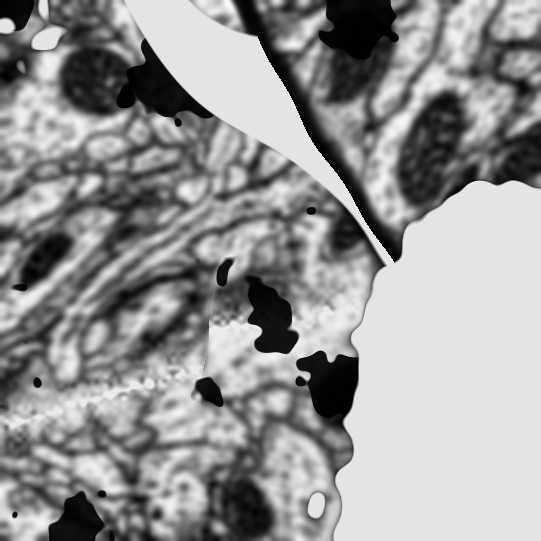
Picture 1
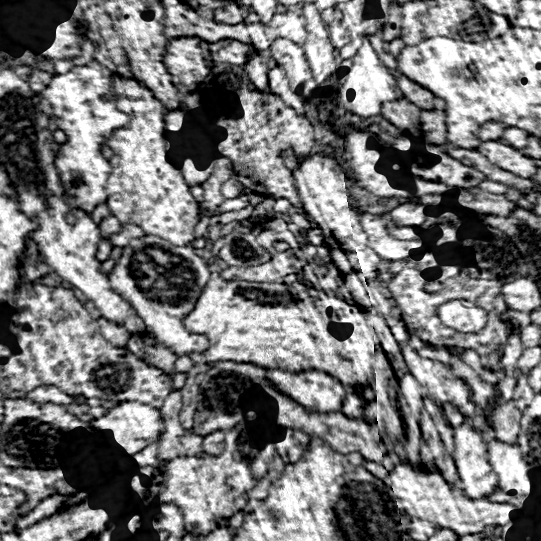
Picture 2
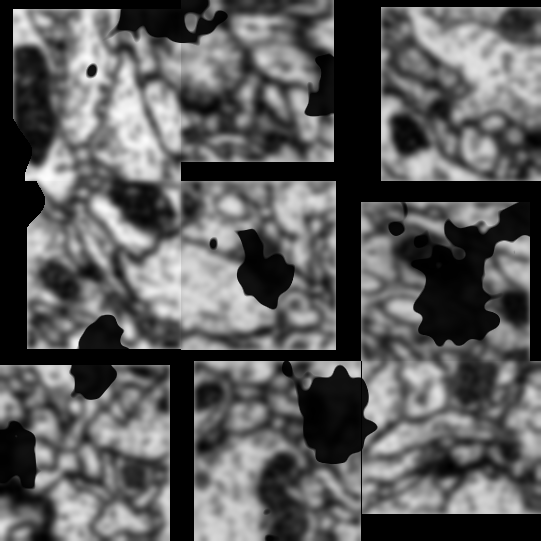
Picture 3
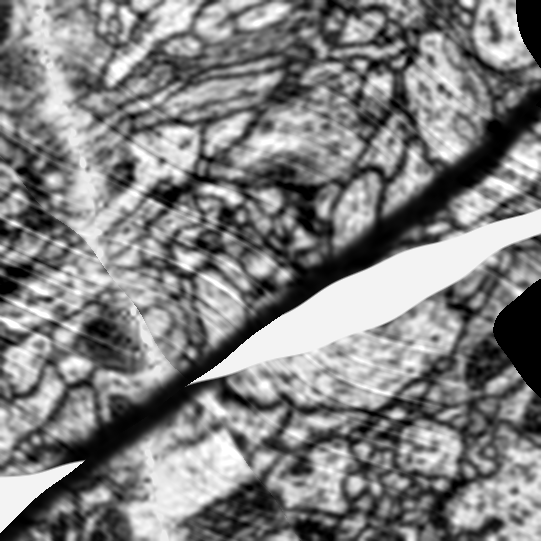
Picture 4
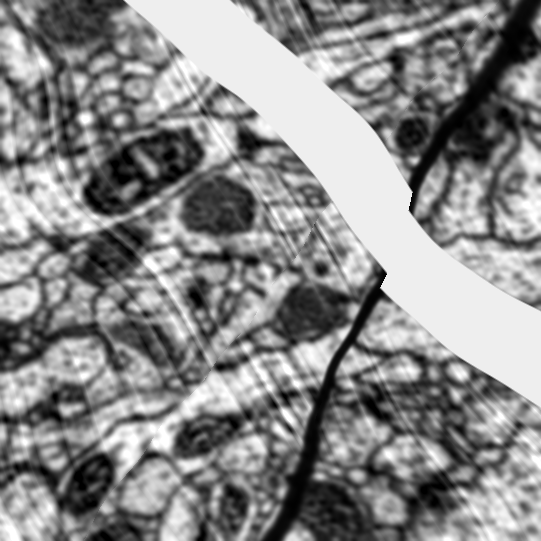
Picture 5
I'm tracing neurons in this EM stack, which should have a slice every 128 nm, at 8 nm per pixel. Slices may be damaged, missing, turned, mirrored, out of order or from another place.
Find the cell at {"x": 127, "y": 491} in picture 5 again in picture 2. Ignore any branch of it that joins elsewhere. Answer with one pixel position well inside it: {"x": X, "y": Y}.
{"x": 476, "y": 479}

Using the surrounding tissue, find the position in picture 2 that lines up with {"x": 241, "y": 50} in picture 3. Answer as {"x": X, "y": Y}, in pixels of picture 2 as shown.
{"x": 306, "y": 123}

